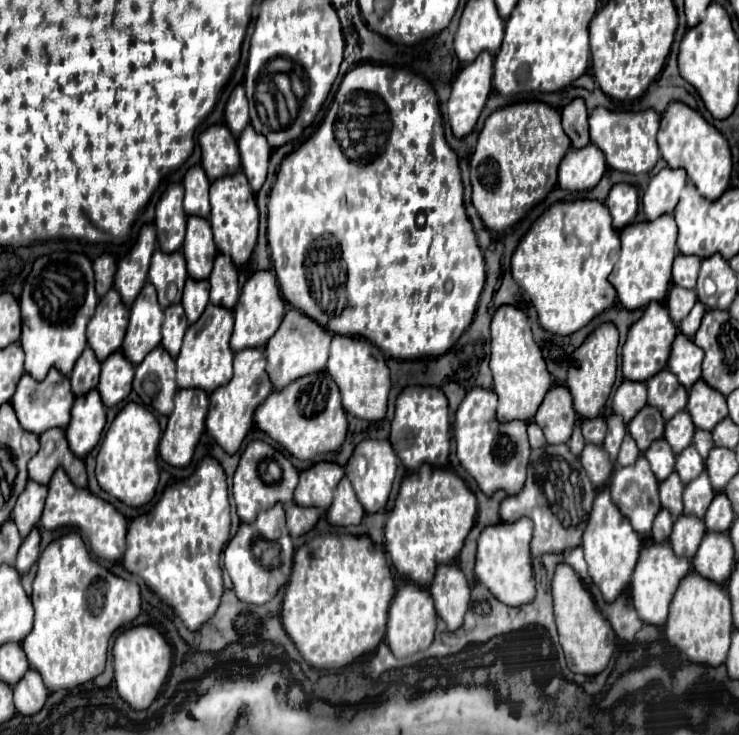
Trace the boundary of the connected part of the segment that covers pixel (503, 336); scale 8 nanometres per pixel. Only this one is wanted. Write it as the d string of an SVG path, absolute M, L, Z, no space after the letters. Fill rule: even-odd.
M502 305L492 317L492 341L490 341L490 371L494 377L494 393L498 395L498 421L530 421L536 415L546 391L552 387L552 377L546 371L542 351L532 339L528 317L516 305Z

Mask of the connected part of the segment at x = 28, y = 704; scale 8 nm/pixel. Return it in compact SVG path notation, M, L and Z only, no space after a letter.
M28 669L28 673L14 685L14 705L22 715L34 715L46 703L48 689L38 671Z

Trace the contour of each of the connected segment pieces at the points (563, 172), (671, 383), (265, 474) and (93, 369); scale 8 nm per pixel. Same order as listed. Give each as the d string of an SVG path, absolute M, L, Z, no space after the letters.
M588 143L582 149L570 147L558 167L558 185L570 191L592 189L606 171L604 153Z
M662 369L658 375L646 381L648 387L648 405L660 409L662 417L668 421L678 411L686 407L688 391L676 381L676 375L670 369Z
M250 441L240 457L232 483L232 495L238 507L240 521L254 521L260 509L266 509L268 505L274 505L278 501L284 505L292 503L292 489L296 487L296 481L298 471L288 461L286 455L282 455L278 449L274 449L264 441Z
M86 347L70 373L72 393L80 395L80 393L88 393L88 389L94 389L98 375L100 375L100 361L96 359L94 351Z

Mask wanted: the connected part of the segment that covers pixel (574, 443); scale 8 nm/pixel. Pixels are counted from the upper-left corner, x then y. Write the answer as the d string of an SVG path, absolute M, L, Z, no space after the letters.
M576 423L576 427L574 427L574 431L572 431L572 437L568 439L568 447L572 449L572 453L576 453L576 455L580 455L582 453L582 449L584 449L584 437L582 437L582 433L580 433L580 425Z

